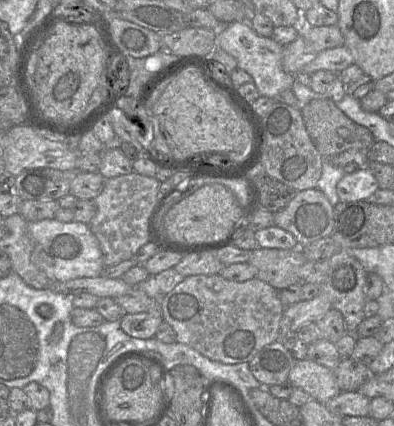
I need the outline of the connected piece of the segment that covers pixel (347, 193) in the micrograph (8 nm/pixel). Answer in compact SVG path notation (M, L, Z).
M368 168L345 175L336 187L342 202L366 201L378 189L378 181Z

